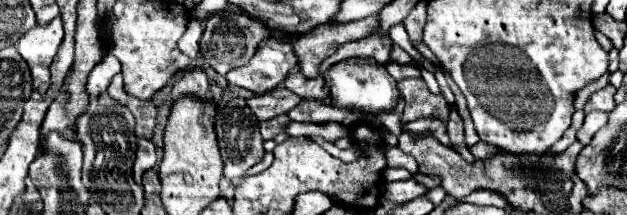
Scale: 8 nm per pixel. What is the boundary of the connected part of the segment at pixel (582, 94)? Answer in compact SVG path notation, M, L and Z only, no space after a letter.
M602 75L598 81L592 81L592 83L588 83L588 85L584 85L580 91L576 91L576 95L574 95L574 107L576 109L582 109L584 105L586 105L586 101L588 101L588 97L594 93L594 91L598 91L598 89L602 89L602 87L606 87L608 85L608 75Z

